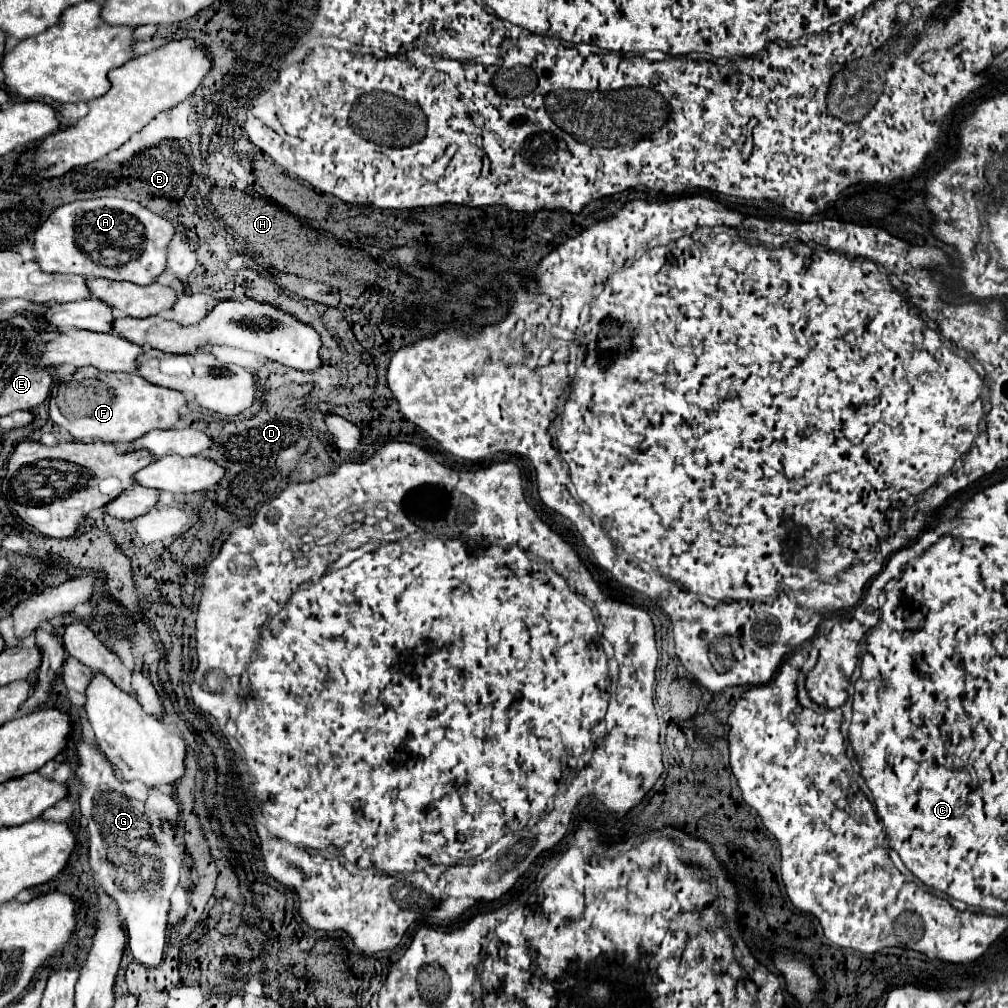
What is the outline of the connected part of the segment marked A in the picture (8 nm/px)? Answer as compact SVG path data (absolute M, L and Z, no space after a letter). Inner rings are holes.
M101 197L57 207L35 231L33 251L37 265L45 273L73 273L149 285L165 269L165 251L173 235L175 227L167 219L139 203L119 197Z

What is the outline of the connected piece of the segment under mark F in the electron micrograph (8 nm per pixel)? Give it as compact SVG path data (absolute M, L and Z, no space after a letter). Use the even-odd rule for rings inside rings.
M99 373L95 377L87 377L83 381L61 381L57 385L55 397L49 397L49 417L55 425L69 431L75 439L95 439L103 443L129 443L143 433L153 429L169 429L175 421L179 421L179 409L185 405L185 397L157 385L147 385L135 373Z

